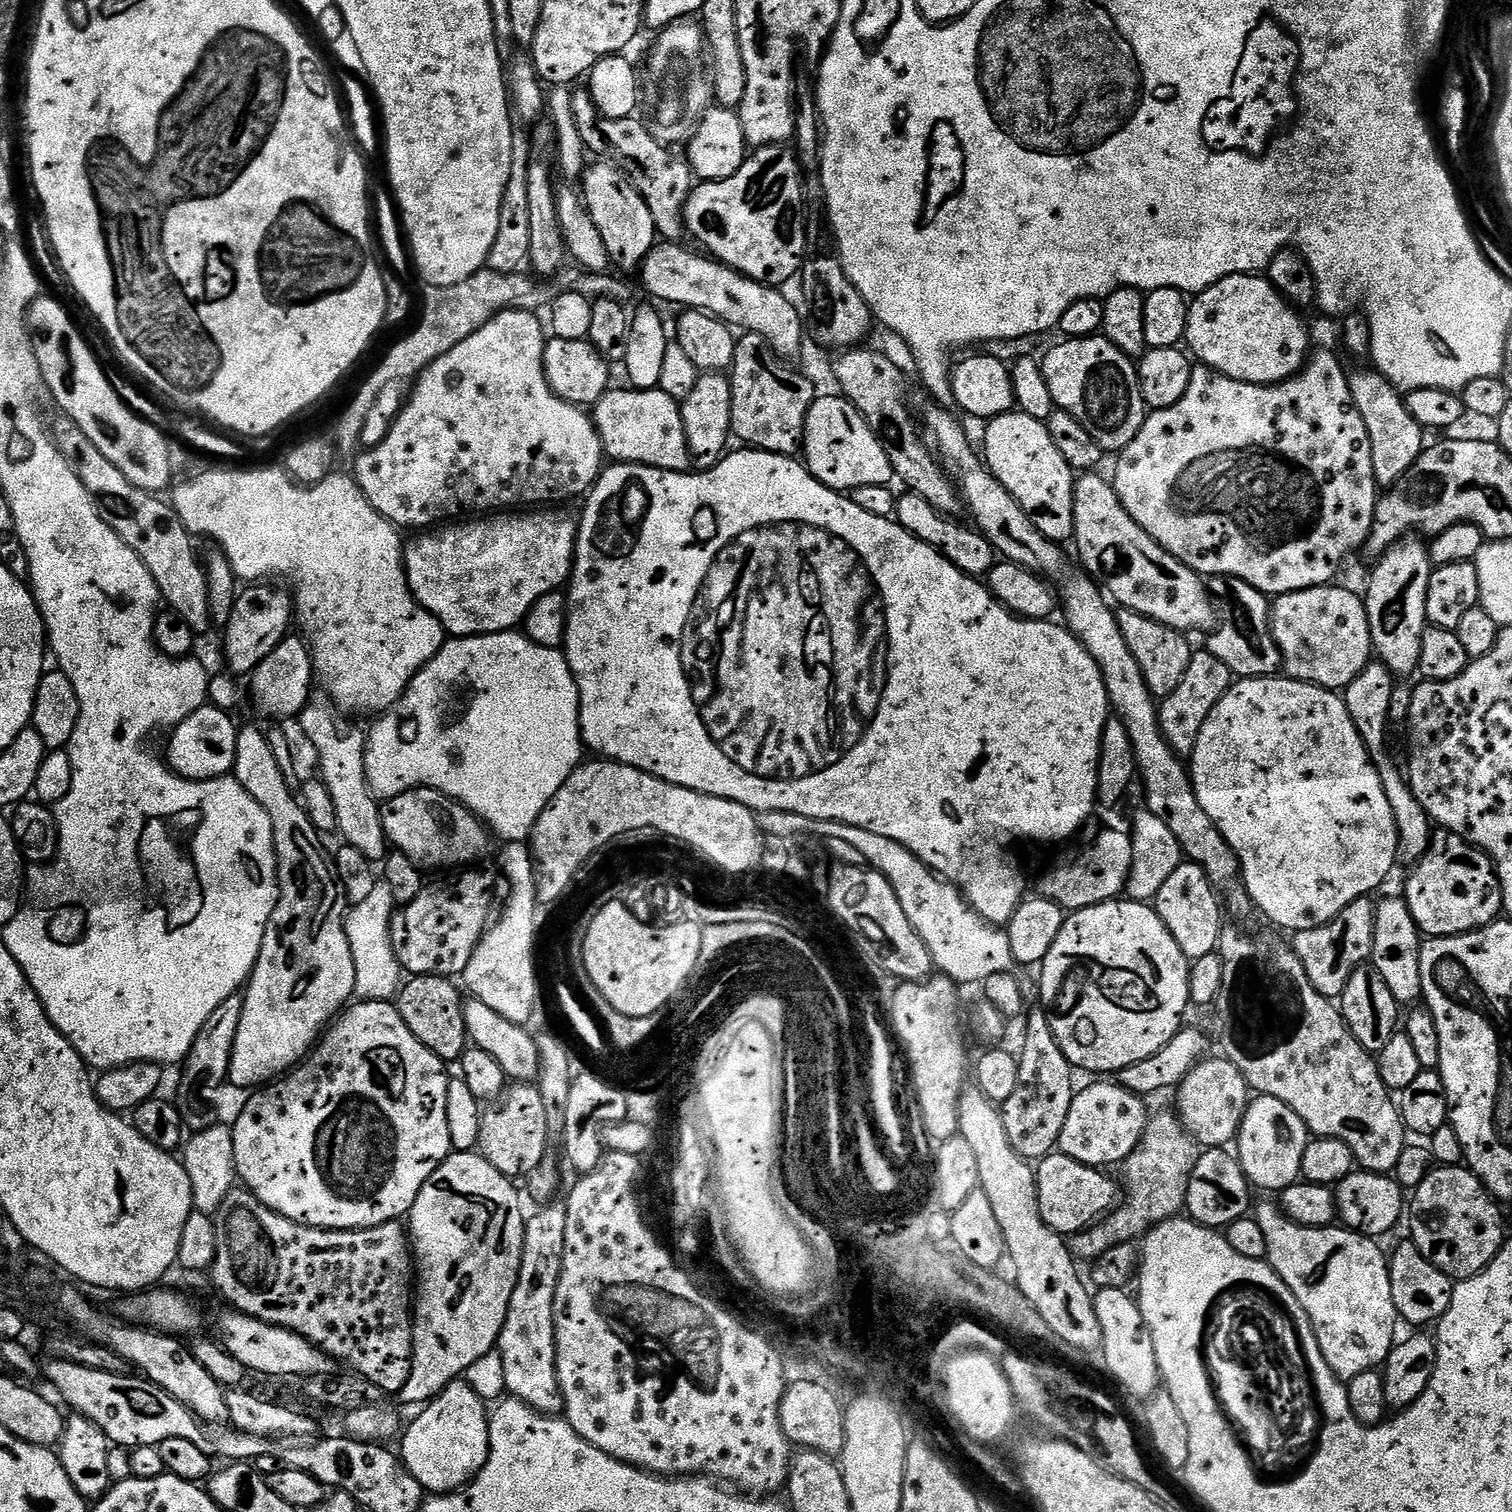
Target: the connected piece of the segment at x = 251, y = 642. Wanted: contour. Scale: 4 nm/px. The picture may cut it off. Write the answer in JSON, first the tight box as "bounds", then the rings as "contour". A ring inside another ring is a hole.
{"bounds":[223,582,294,677],"contour":[[[256,582],[245,587],[248,589],[237,595],[228,623],[223,625],[227,671],[237,677],[254,673],[257,666],[289,635],[291,628],[288,627],[293,627],[294,600],[289,589],[271,588],[270,585],[268,582]]]}

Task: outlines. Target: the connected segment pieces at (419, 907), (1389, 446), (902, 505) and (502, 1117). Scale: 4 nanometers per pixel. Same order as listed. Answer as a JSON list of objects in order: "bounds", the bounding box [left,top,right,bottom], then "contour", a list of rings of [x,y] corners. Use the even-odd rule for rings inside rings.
[{"bounds":[392,870,493,978],"contour":[[[476,870],[461,871],[453,875],[456,876],[453,880],[441,884],[425,883],[418,896],[393,915],[392,945],[405,973],[456,978],[466,970],[493,915],[492,876],[488,872],[472,871]]]},{"bounds":[1348,369,1426,488],"contour":[[[1370,369],[1352,372],[1348,385],[1351,400],[1362,416],[1370,437],[1371,457],[1373,459],[1374,476],[1377,485],[1382,488],[1393,484],[1414,464],[1423,452],[1426,441],[1422,432],[1423,425],[1413,418],[1401,393],[1379,372]]]},{"bounds":[894,490,998,577],"contour":[[[908,490],[903,494],[905,496],[901,495],[896,501],[894,519],[897,524],[922,542],[934,546],[934,550],[938,550],[947,560],[954,562],[954,566],[958,566],[958,570],[962,570],[967,576],[987,577],[989,570],[998,562],[998,553],[994,545],[979,530],[959,524],[956,518],[930,506],[926,498],[922,498],[914,491]]]},{"bounds":[480,1082,549,1178],"contour":[[[516,1082],[505,1091],[497,1108],[483,1113],[480,1122],[480,1155],[509,1178],[527,1177],[542,1162],[549,1151],[547,1140],[547,1120],[542,1094],[532,1082]],[[501,1103],[501,1104],[500,1104]]]}]

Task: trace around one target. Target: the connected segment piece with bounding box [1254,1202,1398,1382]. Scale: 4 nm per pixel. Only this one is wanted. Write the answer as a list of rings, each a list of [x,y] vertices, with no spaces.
[[[1279,1203],[1259,1204],[1255,1205],[1254,1218],[1258,1226],[1262,1226],[1262,1234],[1266,1234],[1267,1263],[1280,1275],[1282,1282],[1290,1286],[1302,1310],[1306,1310],[1306,1318],[1310,1318],[1314,1338],[1318,1338],[1318,1350],[1322,1350],[1326,1366],[1330,1366],[1338,1379],[1345,1382],[1358,1378],[1358,1374],[1379,1369],[1398,1340],[1398,1317],[1394,1294],[1390,1294],[1389,1257],[1386,1252],[1376,1245],[1379,1243],[1373,1237],[1359,1230],[1349,1230],[1344,1226],[1302,1228],[1284,1215]]]

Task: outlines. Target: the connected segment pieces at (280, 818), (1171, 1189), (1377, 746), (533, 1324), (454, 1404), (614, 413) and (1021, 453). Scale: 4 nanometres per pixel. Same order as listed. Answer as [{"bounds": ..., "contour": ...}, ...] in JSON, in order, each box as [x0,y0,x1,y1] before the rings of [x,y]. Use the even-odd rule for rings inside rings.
[{"bounds":[228,724,356,1090],"contour":[[[248,724],[237,731],[236,757],[231,775],[240,783],[242,790],[249,792],[254,802],[266,810],[270,818],[276,851],[276,876],[280,879],[278,906],[274,906],[274,914],[270,914],[270,922],[262,938],[262,950],[242,992],[242,1022],[238,1022],[238,1038],[234,1038],[234,1050],[228,1067],[230,1086],[232,1084],[252,1090],[295,1068],[311,1053],[325,1029],[353,999],[356,975],[350,942],[344,929],[346,904],[342,899],[333,853],[330,848],[328,852],[324,845],[325,837],[312,825],[306,807],[298,799],[293,785],[286,782],[286,774],[282,774],[282,769],[278,767],[278,758],[274,758],[274,750],[270,750],[270,742],[263,727],[260,729]]]},{"bounds":[1070,1111,1202,1262],"contour":[[[1153,1111],[1146,1122],[1146,1130],[1140,1139],[1140,1145],[1124,1159],[1122,1171],[1124,1171],[1124,1184],[1122,1180],[1122,1199],[1116,1207],[1091,1228],[1085,1228],[1083,1232],[1077,1232],[1071,1237],[1070,1247],[1081,1261],[1092,1262],[1104,1251],[1119,1243],[1133,1243],[1147,1236],[1152,1228],[1157,1228],[1162,1222],[1172,1220],[1175,1216],[1185,1211],[1186,1190],[1190,1186],[1190,1174],[1194,1174],[1194,1166],[1198,1166],[1198,1158],[1202,1151],[1202,1145],[1184,1129],[1184,1124],[1175,1111]]]},{"bounds":[1343,662,1434,866],"contour":[[[1369,662],[1350,682],[1347,688],[1343,689],[1344,705],[1348,708],[1350,718],[1363,738],[1364,745],[1368,747],[1368,757],[1372,759],[1382,778],[1382,790],[1386,790],[1386,798],[1390,798],[1390,810],[1394,810],[1394,822],[1400,837],[1398,838],[1398,860],[1401,865],[1411,866],[1420,863],[1426,854],[1426,850],[1432,845],[1434,835],[1434,821],[1426,814],[1426,810],[1418,802],[1418,798],[1408,785],[1405,773],[1396,769],[1388,748],[1384,745],[1384,735],[1390,729],[1388,711],[1390,710],[1390,698],[1394,687],[1394,677],[1388,667],[1379,662]]]},{"bounds":[498,1198,566,1416],"contour":[[[556,1198],[541,1208],[544,1208],[541,1212],[533,1216],[531,1213],[524,1225],[522,1266],[510,1298],[506,1322],[500,1331],[498,1351],[502,1358],[502,1374],[506,1378],[505,1393],[536,1412],[556,1416],[564,1411],[556,1369],[554,1298],[566,1250],[566,1203]]]},{"bounds":[398,1380,490,1494],"contour":[[[451,1380],[436,1396],[419,1409],[412,1425],[399,1437],[398,1455],[406,1470],[418,1478],[428,1494],[458,1492],[484,1468],[488,1457],[488,1421],[490,1412],[468,1381]]]},{"bounds":[590,387,694,472],"contour":[[[613,387],[605,392],[590,412],[605,457],[617,464],[645,464],[667,472],[689,471],[694,461],[688,453],[686,430],[680,413],[681,401],[659,387],[639,390],[623,387]]]},{"bounds":[982,410,1074,542],"contour":[[[1019,410],[987,421],[982,459],[988,469],[1010,490],[1022,510],[1042,530],[1046,539],[1065,542],[1073,539],[1074,530],[1074,469],[1058,454],[1054,438],[1050,438],[1045,421],[1035,420]]]}]

